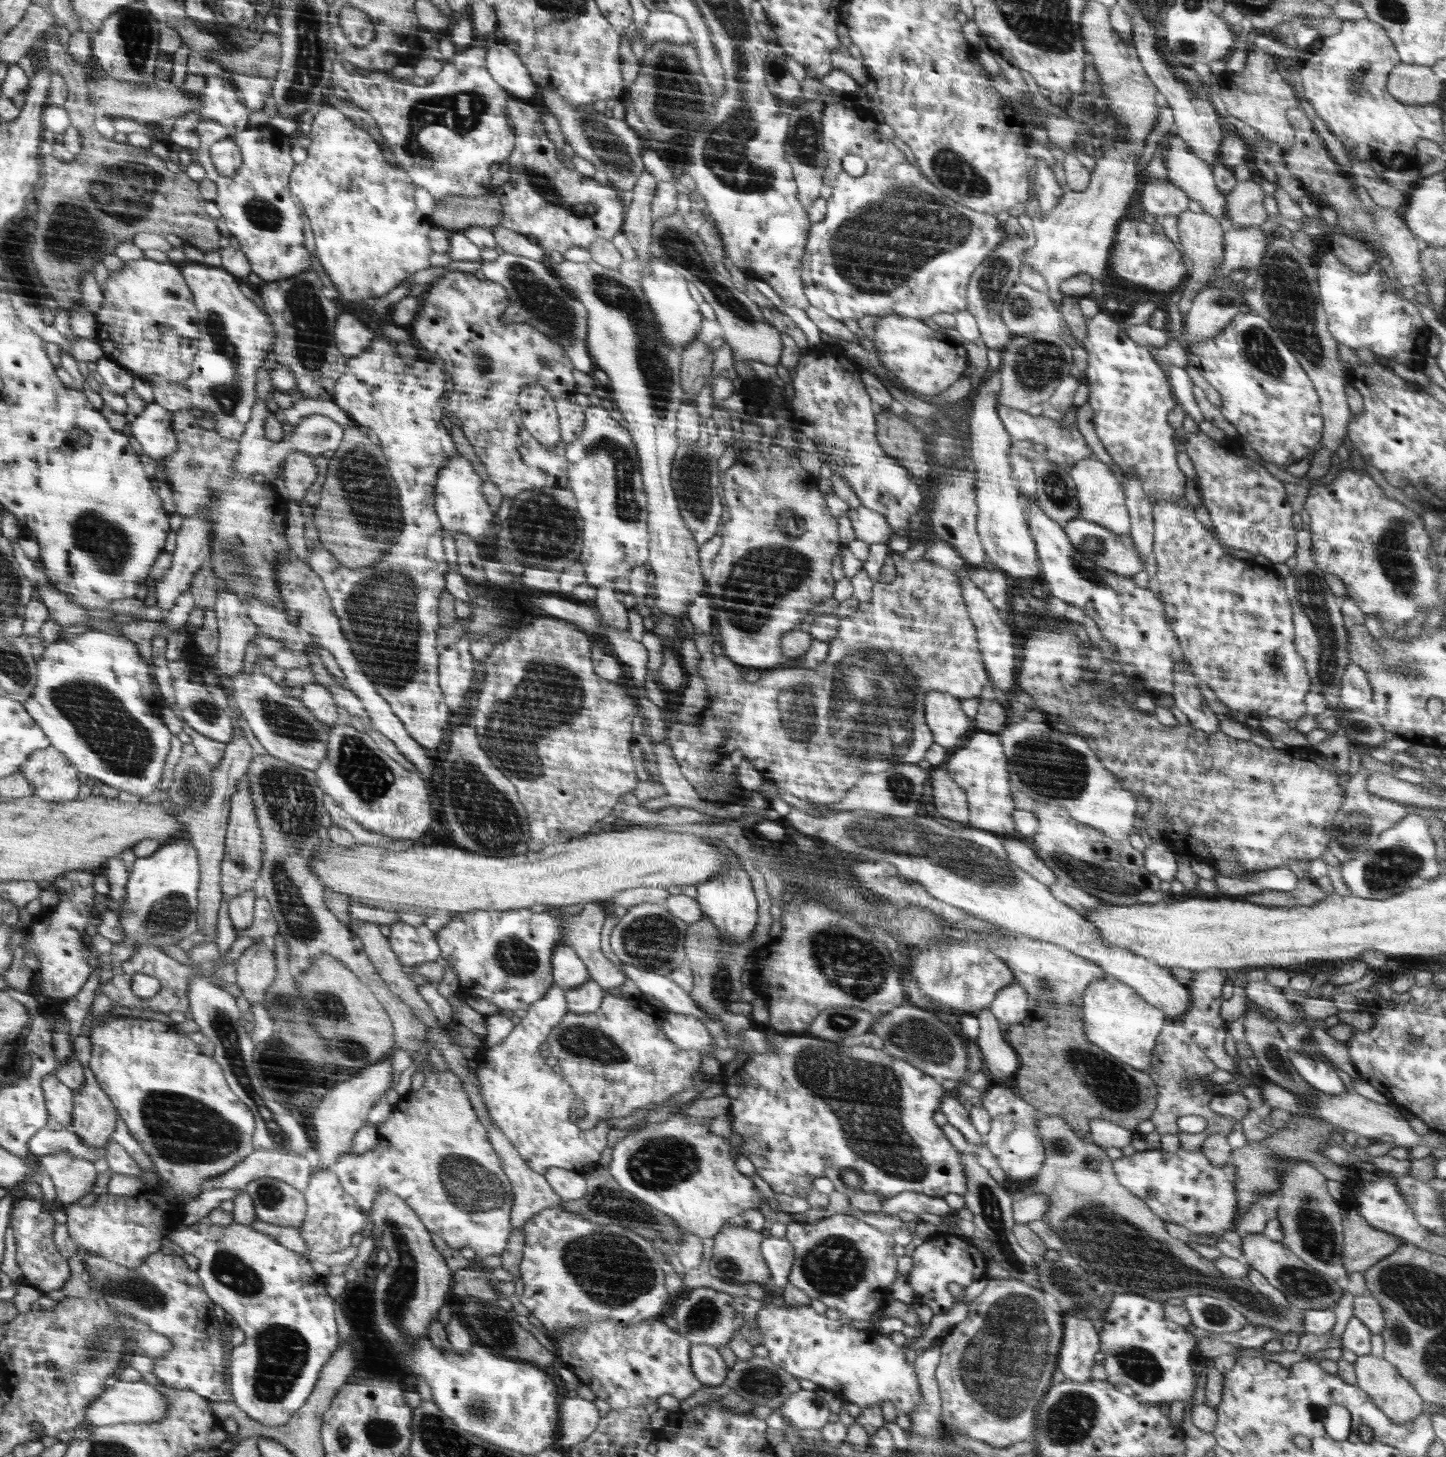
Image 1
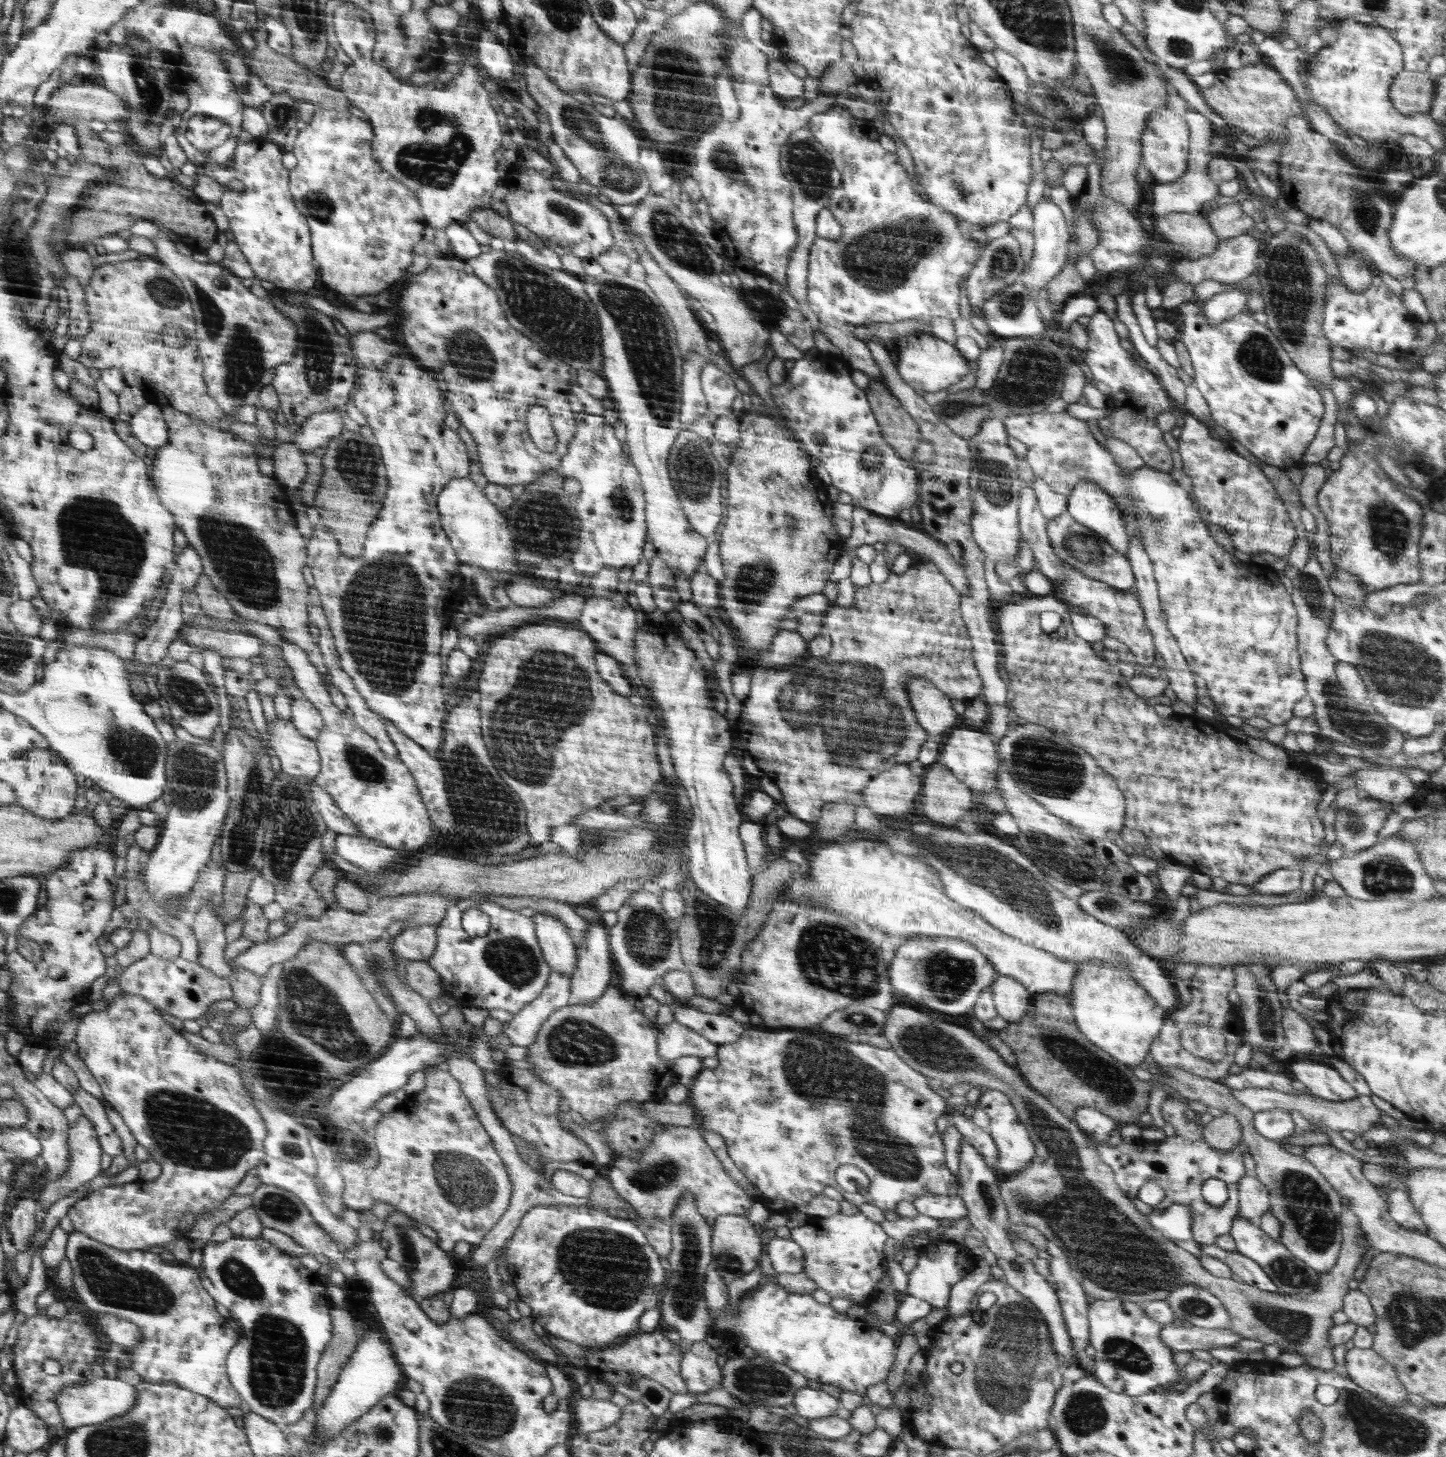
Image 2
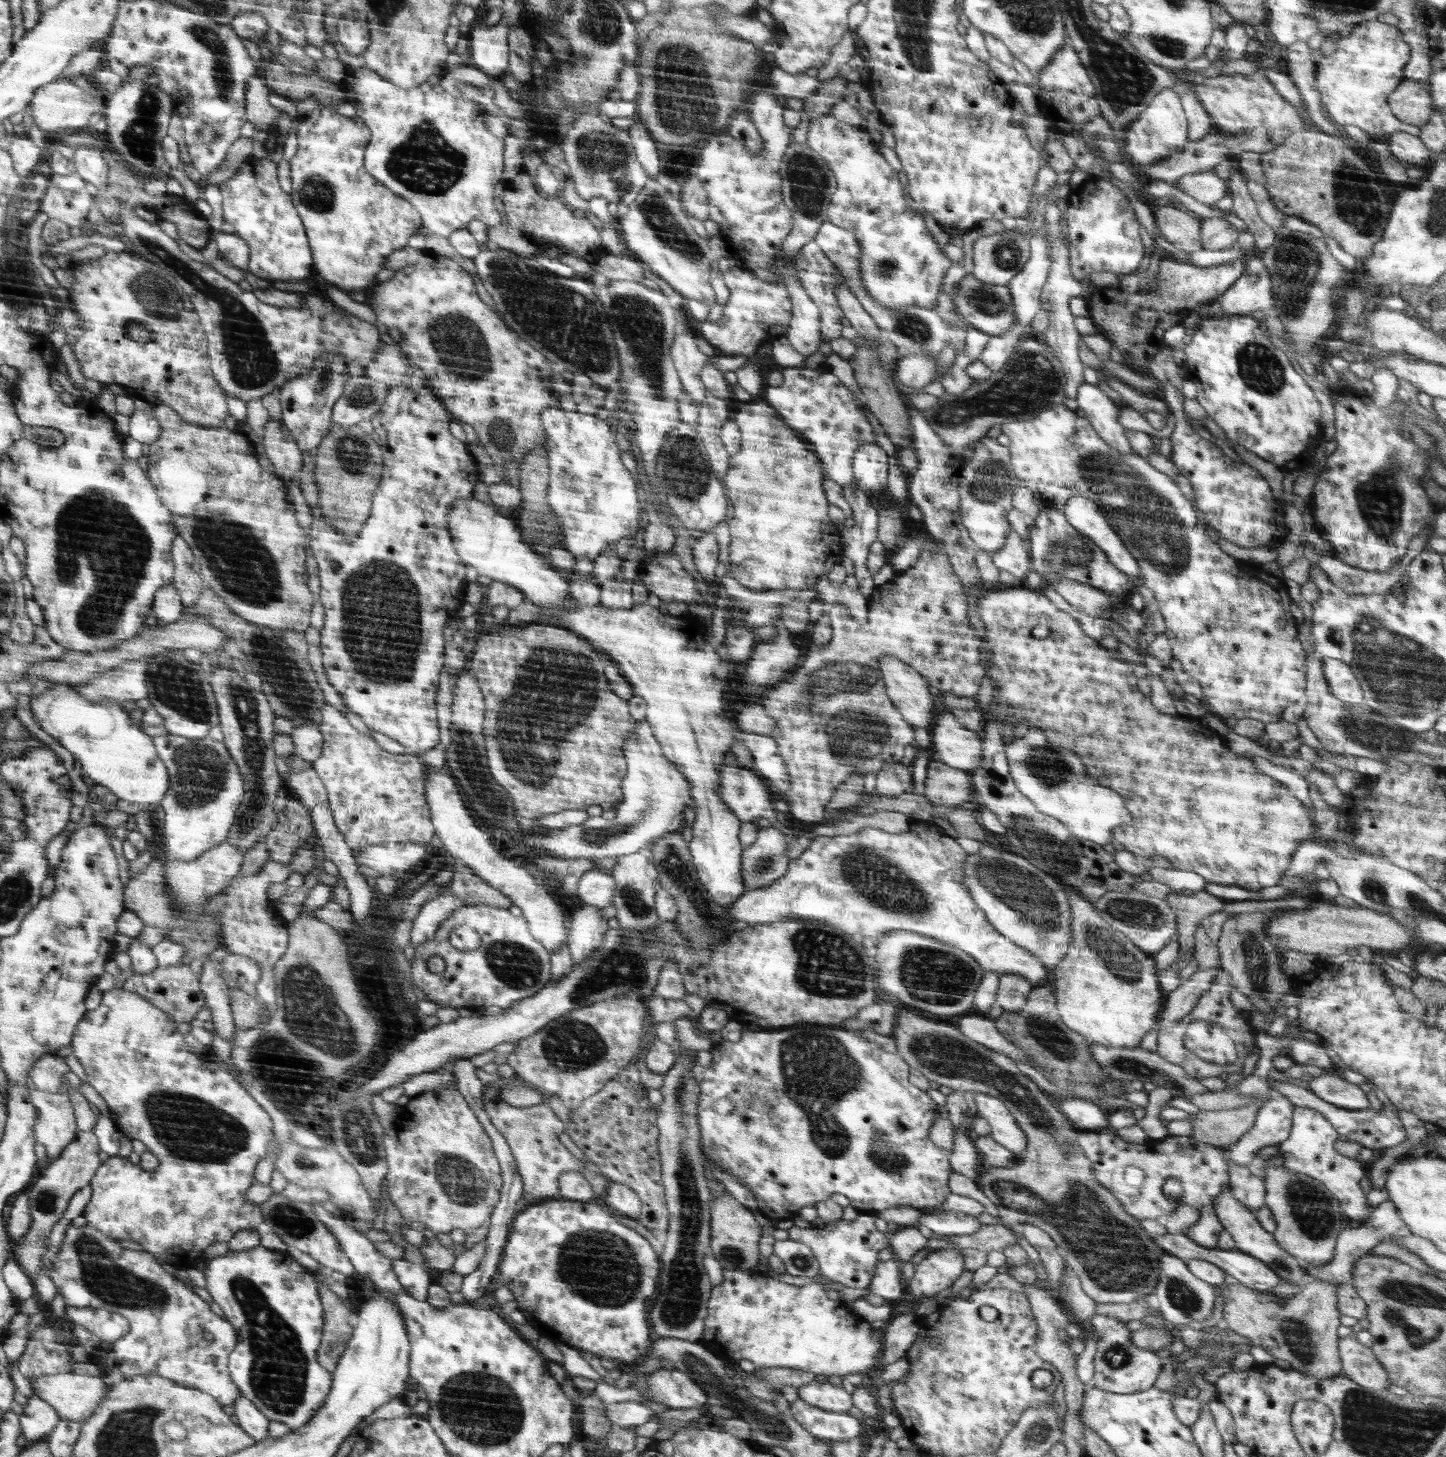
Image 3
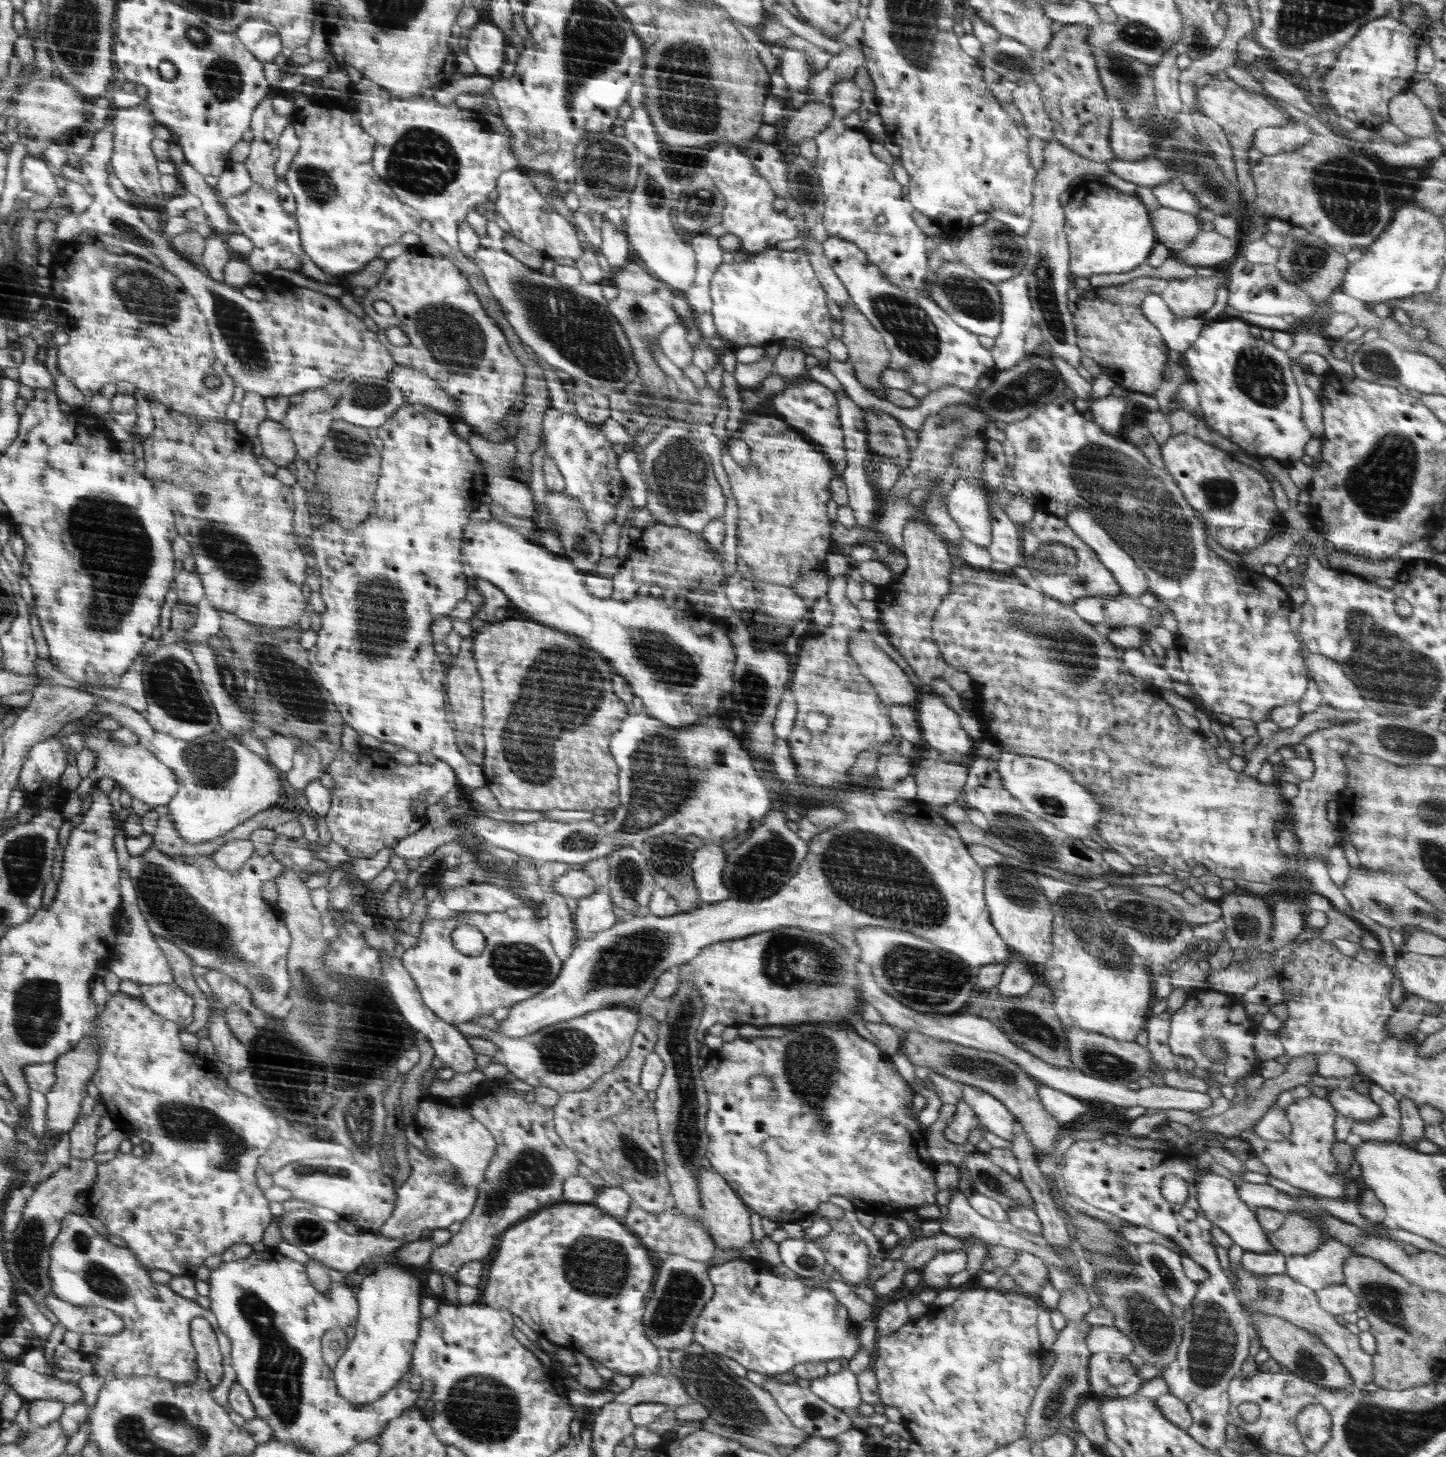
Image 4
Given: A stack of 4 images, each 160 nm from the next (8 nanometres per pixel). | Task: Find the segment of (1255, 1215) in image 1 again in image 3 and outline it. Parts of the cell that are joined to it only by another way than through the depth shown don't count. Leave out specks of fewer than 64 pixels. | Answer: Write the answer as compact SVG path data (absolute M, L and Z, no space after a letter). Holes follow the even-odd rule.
M1246 1165L1229 1166L1229 1184L1232 1194L1244 1208L1255 1212L1265 1207L1265 1182L1250 1173Z

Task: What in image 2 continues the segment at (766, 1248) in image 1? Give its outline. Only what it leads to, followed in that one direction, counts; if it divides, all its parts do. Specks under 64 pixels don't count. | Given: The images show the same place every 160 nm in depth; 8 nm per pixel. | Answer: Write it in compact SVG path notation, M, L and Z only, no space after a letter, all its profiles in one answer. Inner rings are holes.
M772 1238L767 1254L776 1273L796 1275L804 1271L804 1252L790 1238Z

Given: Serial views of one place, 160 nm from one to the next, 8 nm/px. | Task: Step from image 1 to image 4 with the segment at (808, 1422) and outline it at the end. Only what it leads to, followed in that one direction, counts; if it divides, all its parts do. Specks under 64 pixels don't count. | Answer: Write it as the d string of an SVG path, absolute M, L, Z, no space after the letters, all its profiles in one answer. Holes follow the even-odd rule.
M848 1368L840 1369L835 1374L811 1380L809 1389L822 1400L832 1406L843 1408L858 1408L862 1404L861 1389L857 1376Z

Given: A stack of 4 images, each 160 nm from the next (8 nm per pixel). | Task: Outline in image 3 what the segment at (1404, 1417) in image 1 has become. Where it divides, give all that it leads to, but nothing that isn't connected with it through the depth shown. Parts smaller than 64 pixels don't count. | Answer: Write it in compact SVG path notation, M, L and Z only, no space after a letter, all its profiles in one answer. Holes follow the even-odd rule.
M1351 1335L1340 1337L1338 1351L1341 1374L1370 1390L1388 1390L1391 1380L1384 1367L1378 1363L1370 1348L1357 1342Z

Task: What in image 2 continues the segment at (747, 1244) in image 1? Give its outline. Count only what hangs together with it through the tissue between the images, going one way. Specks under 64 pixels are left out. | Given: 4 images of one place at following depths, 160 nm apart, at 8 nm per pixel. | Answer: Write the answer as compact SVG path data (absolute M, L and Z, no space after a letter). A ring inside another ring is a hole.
M726 1215L717 1218L713 1235L712 1270L716 1271L726 1284L738 1282L738 1278L746 1278L746 1274L754 1274L754 1270L762 1271L762 1255L766 1254L766 1242L762 1242L763 1228L749 1222L745 1216Z

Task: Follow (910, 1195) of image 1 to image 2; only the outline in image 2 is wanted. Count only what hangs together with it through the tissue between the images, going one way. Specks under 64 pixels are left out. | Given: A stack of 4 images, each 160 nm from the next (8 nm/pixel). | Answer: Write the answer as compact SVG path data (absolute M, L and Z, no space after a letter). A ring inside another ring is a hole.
M924 1195L914 1199L913 1206L919 1214L932 1219L962 1219L967 1210L960 1196Z

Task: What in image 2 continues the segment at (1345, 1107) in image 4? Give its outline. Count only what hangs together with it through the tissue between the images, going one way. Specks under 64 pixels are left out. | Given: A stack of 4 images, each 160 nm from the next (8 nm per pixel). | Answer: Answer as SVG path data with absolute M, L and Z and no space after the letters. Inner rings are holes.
M1299 1061L1289 1066L1296 1080L1300 1080L1306 1089L1324 1100L1346 1102L1354 1100L1357 1092L1346 1082L1337 1070L1316 1061Z

